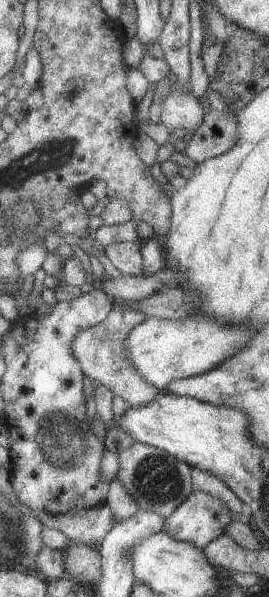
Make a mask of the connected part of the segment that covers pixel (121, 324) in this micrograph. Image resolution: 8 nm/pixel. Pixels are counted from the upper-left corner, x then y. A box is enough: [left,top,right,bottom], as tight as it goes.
[72,300,164,408]

